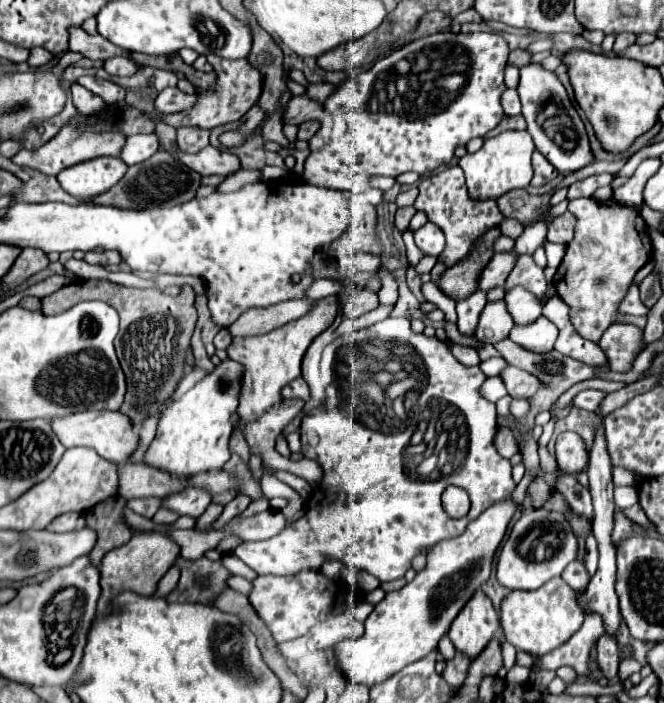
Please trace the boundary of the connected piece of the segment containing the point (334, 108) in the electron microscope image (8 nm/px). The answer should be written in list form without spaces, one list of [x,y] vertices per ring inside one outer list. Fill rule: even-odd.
[[[436,33],[436,35],[428,35],[424,39],[418,39],[398,51],[394,51],[390,57],[378,59],[370,69],[362,71],[360,75],[344,81],[328,99],[326,99],[326,109],[330,111],[330,115],[334,117],[342,117],[346,123],[346,129],[342,129],[340,133],[334,133],[334,137],[330,139],[330,143],[318,151],[318,153],[310,153],[304,164],[304,183],[312,183],[316,187],[326,187],[326,189],[338,189],[338,191],[350,191],[350,193],[360,193],[366,189],[366,181],[372,175],[388,175],[388,177],[398,177],[400,173],[406,171],[416,171],[420,175],[436,171],[438,167],[444,167],[450,163],[450,159],[454,157],[454,149],[458,145],[466,145],[470,139],[474,137],[484,137],[488,131],[492,131],[500,119],[504,117],[502,105],[500,105],[500,95],[504,93],[506,85],[504,85],[504,67],[508,61],[508,43],[500,33]]]

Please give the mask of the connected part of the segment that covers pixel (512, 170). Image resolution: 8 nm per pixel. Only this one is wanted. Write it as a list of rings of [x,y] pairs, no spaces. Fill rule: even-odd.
[[[502,131],[500,135],[486,139],[482,149],[464,155],[460,159],[460,167],[466,175],[466,187],[470,195],[478,201],[482,199],[498,199],[502,193],[508,193],[510,189],[524,189],[530,185],[532,179],[532,165],[530,157],[534,153],[534,141],[528,131]]]

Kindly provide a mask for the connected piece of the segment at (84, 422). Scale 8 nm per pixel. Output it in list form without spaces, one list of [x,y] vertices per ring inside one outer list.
[[[82,411],[82,413],[68,415],[64,419],[54,419],[52,427],[64,447],[78,447],[78,445],[90,447],[102,459],[116,463],[116,465],[126,463],[130,459],[130,455],[136,451],[138,441],[140,441],[138,433],[132,427],[130,417],[126,417],[118,411],[116,413],[114,411]]]

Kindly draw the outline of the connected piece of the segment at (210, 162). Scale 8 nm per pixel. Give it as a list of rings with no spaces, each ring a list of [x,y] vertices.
[[[204,147],[196,155],[186,155],[186,153],[178,151],[178,159],[200,175],[224,175],[226,177],[240,169],[240,161],[236,155],[218,151],[214,147]]]

